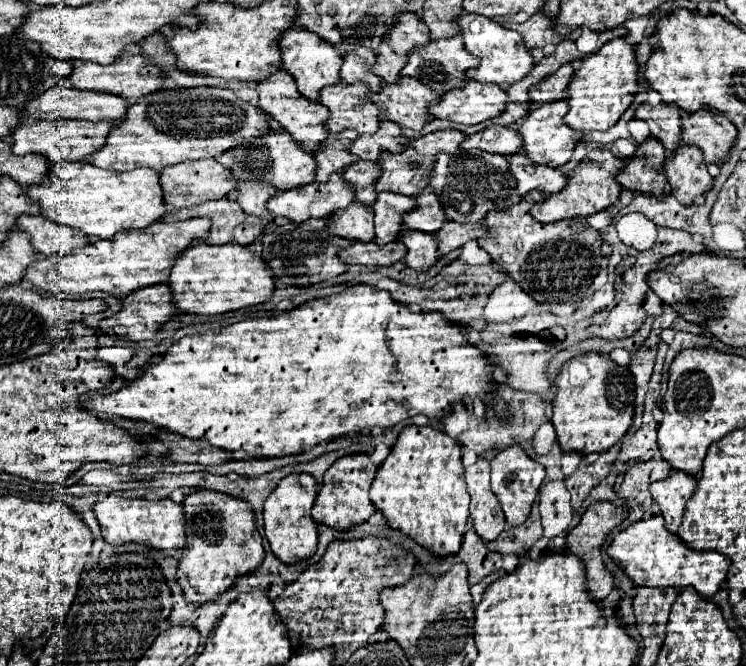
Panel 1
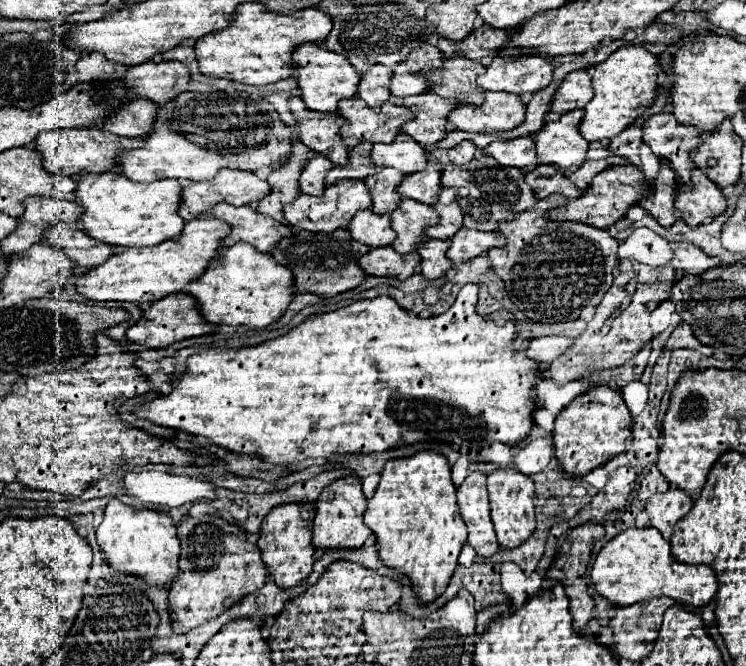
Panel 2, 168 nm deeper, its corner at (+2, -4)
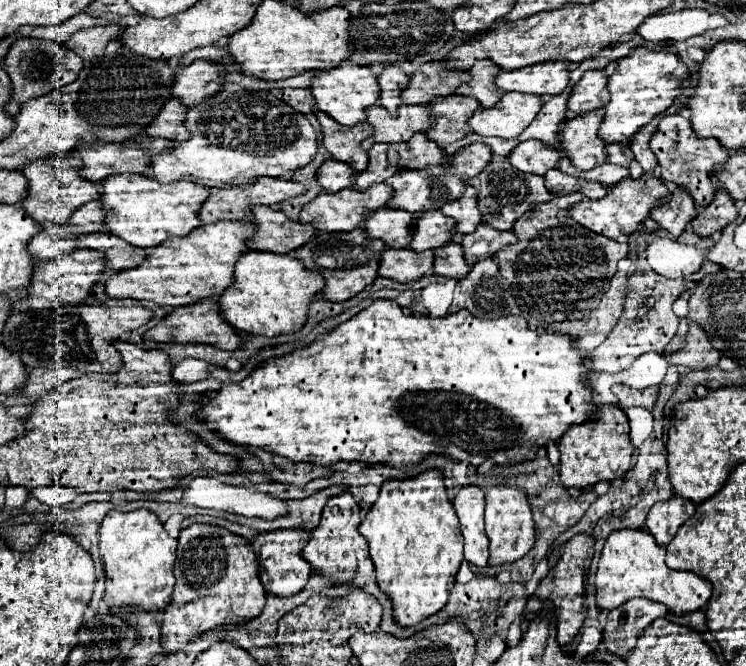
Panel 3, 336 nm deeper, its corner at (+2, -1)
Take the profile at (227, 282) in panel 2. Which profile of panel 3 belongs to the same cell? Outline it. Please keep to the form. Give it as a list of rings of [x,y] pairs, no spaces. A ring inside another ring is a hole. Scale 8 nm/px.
[[[246,251],[236,263],[236,281],[220,295],[222,317],[248,335],[288,335],[300,331],[308,321],[312,299],[322,291],[324,277],[308,271],[300,259],[292,255],[274,255],[262,251]]]

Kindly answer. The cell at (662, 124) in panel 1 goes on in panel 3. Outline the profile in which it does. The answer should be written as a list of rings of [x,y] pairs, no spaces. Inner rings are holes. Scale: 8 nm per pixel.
[[[676,113],[676,115],[662,117],[660,127],[658,127],[658,131],[654,133],[654,137],[650,141],[650,149],[658,157],[664,181],[670,181],[670,183],[686,189],[686,193],[700,207],[706,207],[714,199],[714,195],[716,195],[716,191],[720,187],[720,185],[716,185],[714,171],[718,167],[722,167],[722,163],[726,163],[726,159],[730,155],[728,149],[724,149],[718,143],[718,139],[696,137],[694,129],[690,127],[690,119]]]

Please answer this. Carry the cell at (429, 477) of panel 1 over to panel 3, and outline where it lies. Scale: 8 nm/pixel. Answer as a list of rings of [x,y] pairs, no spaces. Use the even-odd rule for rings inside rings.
[[[432,469],[408,481],[386,481],[358,531],[368,541],[376,581],[392,601],[392,617],[400,627],[420,623],[448,603],[464,559],[464,539],[446,497],[442,471]]]

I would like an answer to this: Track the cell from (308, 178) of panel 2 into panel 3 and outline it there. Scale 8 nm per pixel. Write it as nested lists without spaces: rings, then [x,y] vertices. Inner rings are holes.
[[[328,159],[328,161],[324,161],[324,165],[318,171],[318,183],[324,187],[324,191],[336,193],[342,189],[352,189],[354,175],[356,175],[356,171],[350,165]]]

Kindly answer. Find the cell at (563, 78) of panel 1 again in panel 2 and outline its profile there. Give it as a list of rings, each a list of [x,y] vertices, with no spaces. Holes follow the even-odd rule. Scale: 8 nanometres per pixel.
[[[576,70],[570,72],[562,84],[558,86],[552,102],[550,102],[550,110],[556,114],[564,114],[576,108],[582,108],[590,102],[592,98],[592,84],[590,84],[590,76],[586,74],[586,70]]]

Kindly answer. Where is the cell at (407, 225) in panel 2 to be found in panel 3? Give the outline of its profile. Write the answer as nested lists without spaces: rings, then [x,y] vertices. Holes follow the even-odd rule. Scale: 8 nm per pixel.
[[[440,209],[426,211],[420,215],[420,219],[416,223],[410,249],[412,251],[438,249],[452,241],[454,227],[456,227],[456,219],[446,217]]]

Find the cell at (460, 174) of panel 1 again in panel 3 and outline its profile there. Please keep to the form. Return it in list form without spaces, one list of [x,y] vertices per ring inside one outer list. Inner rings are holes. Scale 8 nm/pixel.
[[[508,159],[492,161],[486,167],[486,171],[482,171],[478,177],[470,179],[470,185],[476,187],[480,193],[478,207],[484,215],[484,223],[494,229],[500,229],[500,231],[510,231],[524,213],[532,211],[538,203],[546,203],[552,199],[552,193],[544,185],[544,177],[522,175],[522,171],[514,169]]]

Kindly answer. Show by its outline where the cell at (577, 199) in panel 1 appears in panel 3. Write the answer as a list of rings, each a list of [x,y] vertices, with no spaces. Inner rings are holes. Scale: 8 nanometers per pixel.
[[[644,173],[640,179],[622,179],[618,185],[614,185],[608,191],[608,195],[604,199],[580,201],[576,207],[570,209],[570,215],[586,229],[590,229],[598,235],[606,235],[610,239],[618,239],[620,235],[636,233],[638,227],[642,225],[642,221],[650,215],[650,211],[660,201],[664,203],[668,197],[670,197],[668,187],[660,179],[656,179],[654,173]]]

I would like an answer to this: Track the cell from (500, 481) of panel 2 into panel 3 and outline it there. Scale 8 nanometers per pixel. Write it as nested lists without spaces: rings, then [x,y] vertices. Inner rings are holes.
[[[498,485],[486,493],[486,535],[490,539],[490,547],[488,547],[490,565],[514,563],[530,551],[530,547],[534,545],[536,533],[534,533],[534,521],[532,521],[528,499],[520,489]]]

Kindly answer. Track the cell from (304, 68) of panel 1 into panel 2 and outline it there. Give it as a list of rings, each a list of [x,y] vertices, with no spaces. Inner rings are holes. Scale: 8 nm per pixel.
[[[302,44],[292,54],[294,60],[294,78],[298,80],[298,88],[302,90],[302,100],[310,110],[316,112],[336,112],[336,104],[342,98],[356,96],[356,86],[360,80],[360,72],[348,62],[346,56],[326,50],[318,44]]]

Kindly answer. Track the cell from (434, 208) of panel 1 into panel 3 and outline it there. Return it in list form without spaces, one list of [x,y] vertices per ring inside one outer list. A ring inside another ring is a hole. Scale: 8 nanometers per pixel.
[[[468,187],[462,199],[446,203],[442,211],[448,217],[454,217],[458,221],[456,233],[462,233],[462,235],[474,233],[476,227],[482,223],[482,213],[478,211],[478,191],[474,191],[474,187]]]

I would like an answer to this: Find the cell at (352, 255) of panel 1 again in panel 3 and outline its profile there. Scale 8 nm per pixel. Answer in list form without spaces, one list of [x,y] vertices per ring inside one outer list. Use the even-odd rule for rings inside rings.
[[[386,249],[378,267],[380,277],[412,283],[428,275],[434,267],[434,251],[416,253],[410,249]]]

